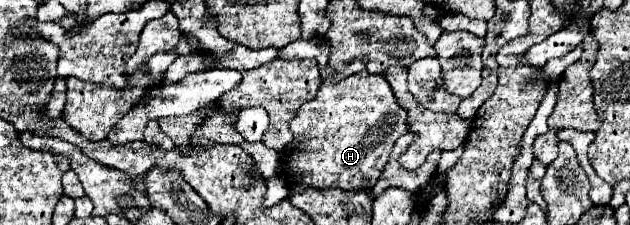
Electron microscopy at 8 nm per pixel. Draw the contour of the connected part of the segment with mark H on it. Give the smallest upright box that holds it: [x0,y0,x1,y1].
[278,70,408,192]

